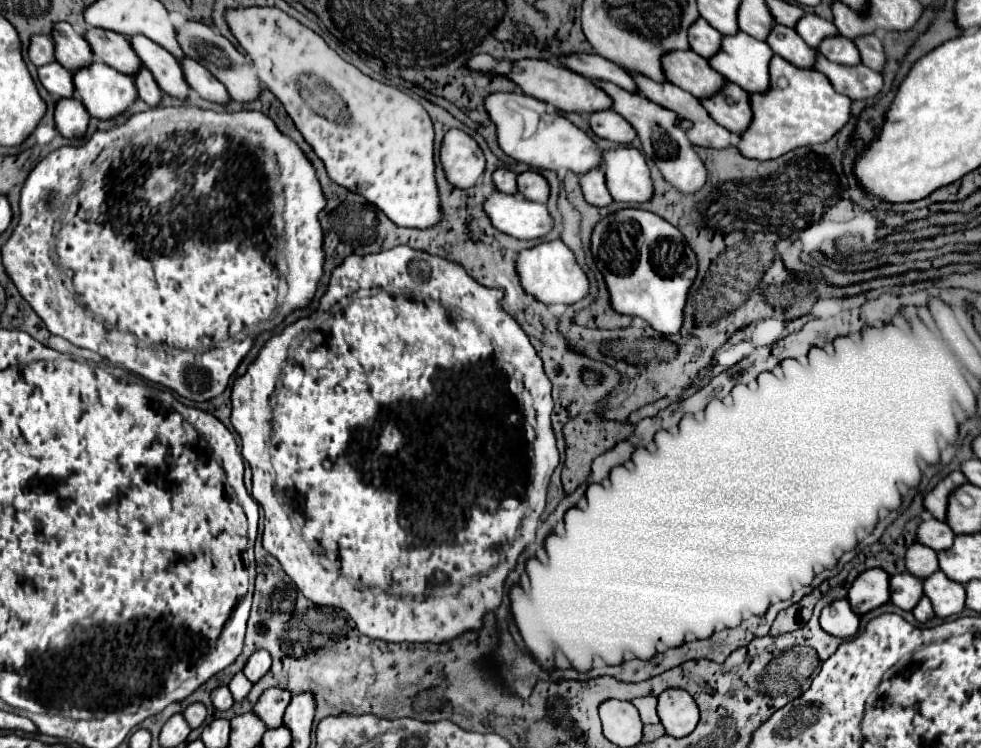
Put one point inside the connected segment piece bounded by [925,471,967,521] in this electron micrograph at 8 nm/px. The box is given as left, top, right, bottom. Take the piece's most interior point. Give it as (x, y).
(936, 502)

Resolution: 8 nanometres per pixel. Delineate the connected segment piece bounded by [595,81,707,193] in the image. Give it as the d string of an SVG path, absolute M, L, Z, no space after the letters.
M595 81L595 83L599 83L599 87L603 87L603 91L607 91L615 99L613 111L621 113L635 127L645 155L655 161L655 165L659 167L661 175L665 177L665 181L669 185L673 185L681 193L697 193L707 183L707 167L701 161L701 157L695 153L691 141L687 139L691 121L679 119L679 115L675 111L669 111L669 109L649 101L647 97L641 97L639 93L629 93L607 81Z

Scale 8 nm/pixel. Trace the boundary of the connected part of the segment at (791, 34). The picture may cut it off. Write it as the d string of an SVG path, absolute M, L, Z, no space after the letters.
M777 25L775 31L771 31L771 35L767 37L767 43L777 55L787 59L795 67L803 67L803 69L815 67L817 51L813 51L813 47L809 47L795 29Z

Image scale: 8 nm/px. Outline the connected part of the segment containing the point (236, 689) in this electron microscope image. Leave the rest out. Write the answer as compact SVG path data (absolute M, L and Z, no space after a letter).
M239 671L239 673L231 679L231 683L229 683L229 689L231 689L231 693L233 693L233 699L235 699L235 701L245 699L247 693L251 691L251 685L253 685L253 683L251 683L249 679L245 679L243 671Z

